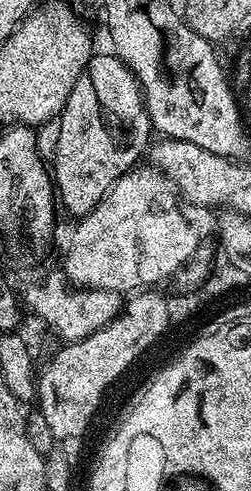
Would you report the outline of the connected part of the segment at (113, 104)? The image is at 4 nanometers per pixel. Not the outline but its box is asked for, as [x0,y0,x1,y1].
[52,55,151,218]

